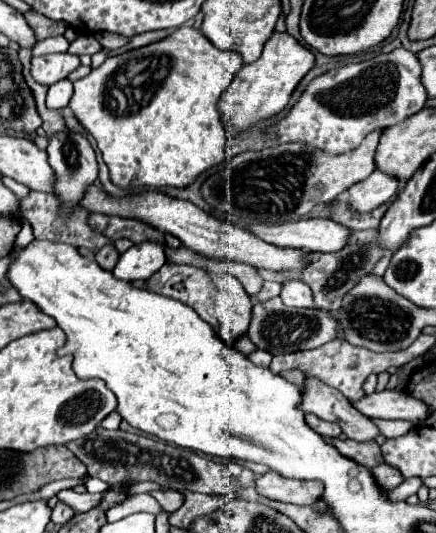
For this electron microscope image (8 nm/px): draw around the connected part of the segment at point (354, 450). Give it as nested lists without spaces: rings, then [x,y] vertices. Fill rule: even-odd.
[[[327,439],[327,441],[331,441],[331,445],[335,445],[341,451],[341,455],[345,455],[357,463],[363,463],[369,469],[383,463],[383,455],[381,455],[379,443],[375,439],[367,441],[367,443],[357,443],[353,439]]]

